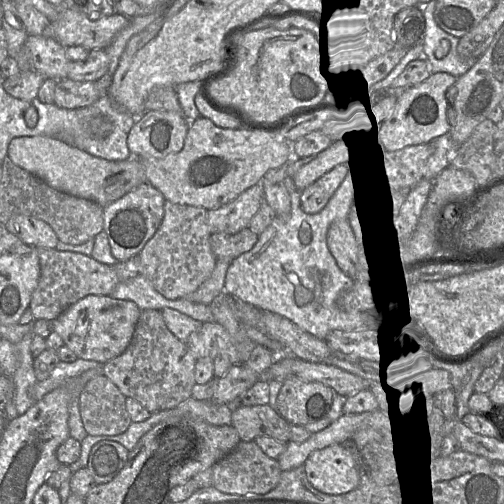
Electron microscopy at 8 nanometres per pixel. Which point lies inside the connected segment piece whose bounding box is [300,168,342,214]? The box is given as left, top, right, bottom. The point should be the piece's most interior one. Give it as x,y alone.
314,198

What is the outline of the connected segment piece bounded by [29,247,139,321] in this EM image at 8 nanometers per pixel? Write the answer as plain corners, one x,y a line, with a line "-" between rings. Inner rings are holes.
36,247
40,263
40,277
32,293
29,308
34,320
53,321
68,306
87,295
110,295
121,282
138,273
138,255
127,261
108,265
96,261
92,256
72,251
59,251
56,248

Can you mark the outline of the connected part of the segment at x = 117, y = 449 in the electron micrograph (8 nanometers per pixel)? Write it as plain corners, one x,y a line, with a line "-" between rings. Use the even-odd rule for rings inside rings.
101,440
93,445
86,467
97,484
107,483
125,467
129,452
119,442

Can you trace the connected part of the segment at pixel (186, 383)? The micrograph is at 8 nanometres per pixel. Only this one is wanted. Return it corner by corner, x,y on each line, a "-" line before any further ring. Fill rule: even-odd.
141,310
132,338
126,349
102,365
102,373
111,380
124,396
138,401
150,413
172,409
191,396
195,381
194,357
186,342
179,340
167,327
161,311

